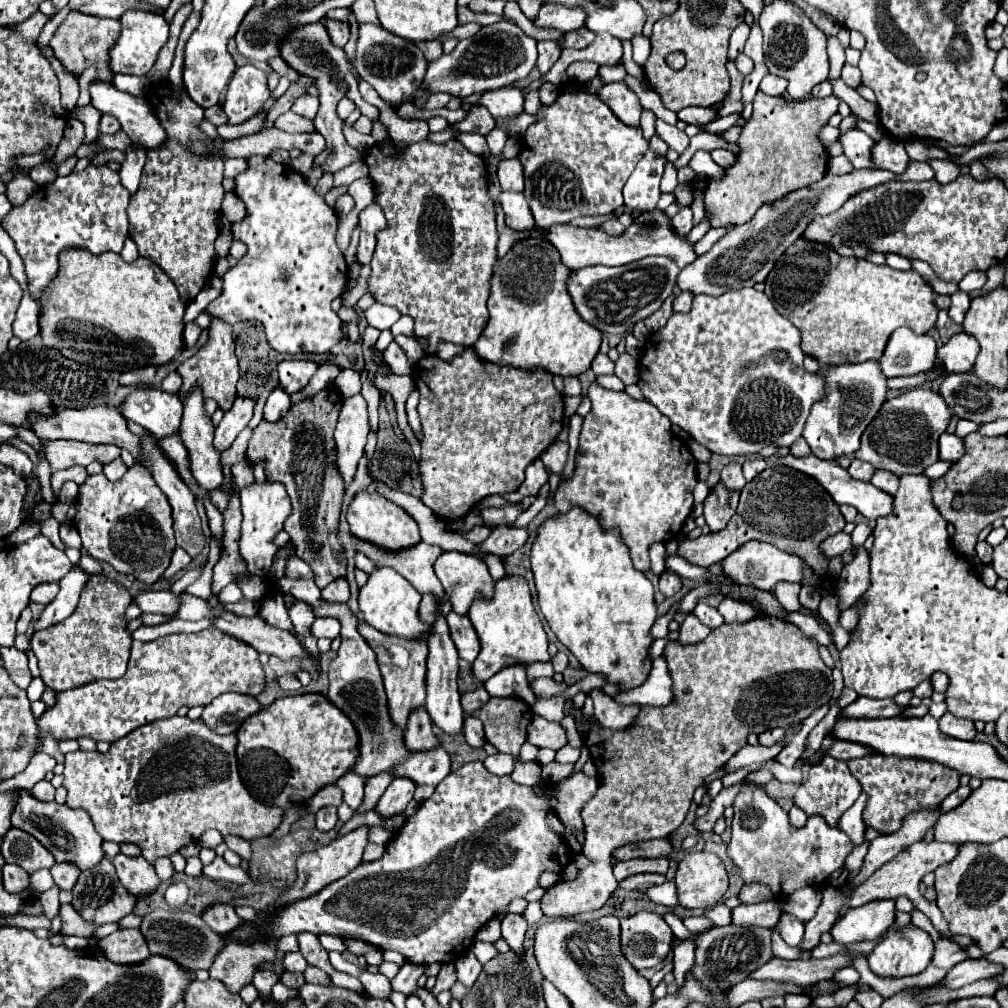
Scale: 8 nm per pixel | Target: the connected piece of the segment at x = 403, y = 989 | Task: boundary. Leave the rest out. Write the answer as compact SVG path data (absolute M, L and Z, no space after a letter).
M405 963L399 973L391 979L391 985L393 985L393 991L399 991L399 993L405 993L405 995L413 995L419 985L417 985L417 979L423 975L423 967L417 967L413 963Z

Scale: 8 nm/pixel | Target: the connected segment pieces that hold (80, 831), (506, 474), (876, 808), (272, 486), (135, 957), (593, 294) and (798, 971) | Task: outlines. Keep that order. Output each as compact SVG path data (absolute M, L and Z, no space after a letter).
M17 791L15 809L11 813L11 825L35 835L35 839L41 841L53 853L57 863L71 861L71 863L77 863L77 867L81 869L89 869L103 859L103 851L101 851L103 839L101 835L97 835L89 813L83 809L71 809L55 801L45 803L35 799L29 791Z
M473 347L445 361L437 355L425 355L413 365L411 373L415 389L419 391L417 413L423 425L421 463L419 473L423 479L421 501L441 519L463 517L487 495L503 495L515 491L523 479L525 469L541 457L541 453L557 439L563 427L565 405L563 395L553 385L553 375L541 367L533 371L503 367L479 359Z
M867 755L863 759L849 761L851 773L859 779L869 803L863 811L865 825L873 827L881 835L891 835L901 829L903 819L913 811L935 811L943 799L959 787L959 775L947 771L937 763L925 763L923 759L897 759L885 755Z
M263 481L263 483L251 483L249 487L243 487L239 491L241 497L241 511L243 511L243 523L241 523L241 539L239 549L241 557L247 561L247 571L253 575L263 575L273 565L273 555L277 547L273 545L273 537L283 529L285 519L293 513L291 499L285 491L285 487L277 481Z
M119 929L101 939L97 947L113 963L137 963L149 957L149 947L139 929Z
M649 257L639 259L637 263L621 265L621 267L583 267L581 271L573 271L569 279L569 293L581 317L587 323L593 323L603 333L625 333L637 321L647 319L655 313L663 301L673 293L677 285L679 267L665 257Z
M835 955L827 959L795 959L795 961L773 957L765 965L757 967L749 977L807 985L817 983L821 979L831 979L835 969L841 969L845 965L849 965L849 959L845 955Z

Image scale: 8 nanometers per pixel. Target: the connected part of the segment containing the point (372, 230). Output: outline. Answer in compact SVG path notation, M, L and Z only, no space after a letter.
M371 203L367 209L363 209L359 213L359 229L363 233L369 233L369 235L377 235L379 231L383 231L387 227L387 219L383 215L383 211Z

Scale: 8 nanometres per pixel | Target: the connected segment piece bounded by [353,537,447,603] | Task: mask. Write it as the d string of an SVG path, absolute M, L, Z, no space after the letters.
M353 537L357 551L367 555L377 567L393 567L399 571L421 595L433 595L439 603L445 603L445 591L441 587L441 581L437 579L433 571L435 559L441 555L441 549L427 543L417 543L411 547L405 547L401 551L387 551L375 543L369 543L365 539Z

